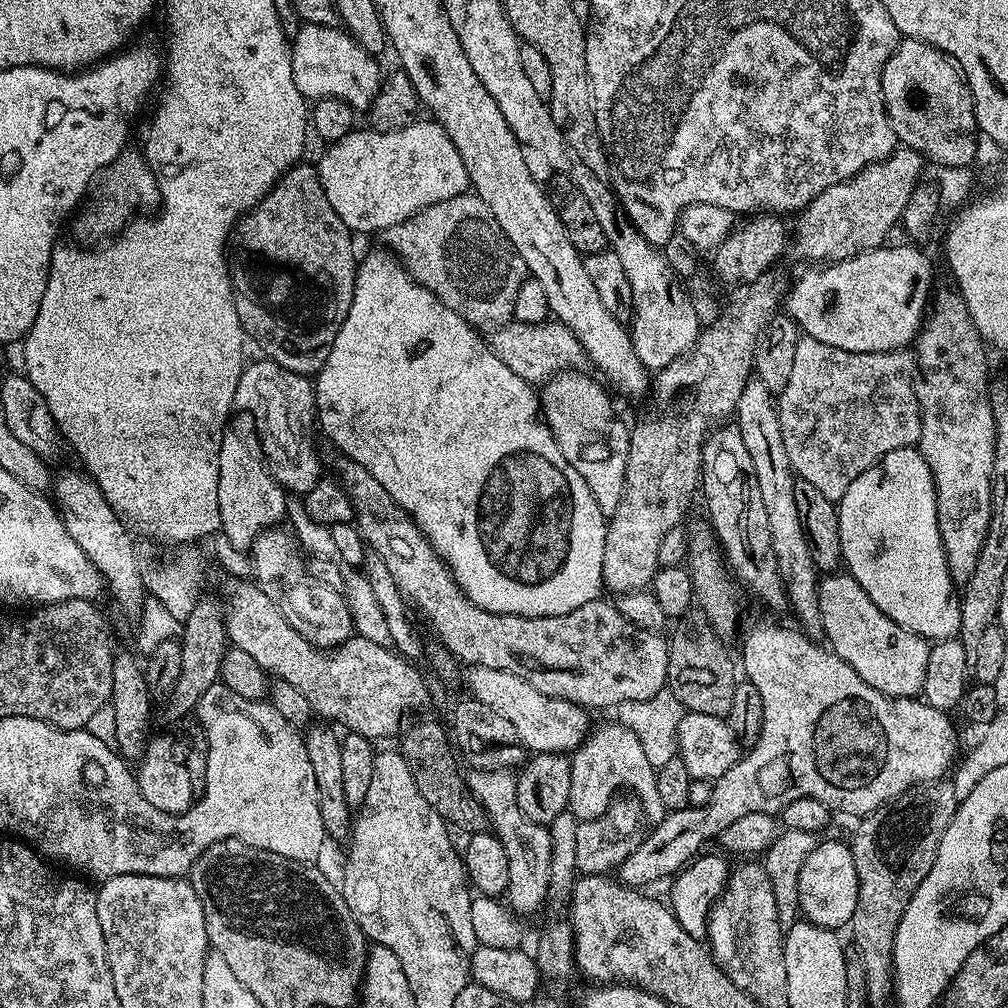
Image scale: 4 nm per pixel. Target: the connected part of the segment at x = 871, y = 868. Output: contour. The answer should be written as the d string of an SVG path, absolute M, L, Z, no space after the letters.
M943 778L930 781L927 784L914 785L898 794L881 808L876 808L867 813L859 821L856 833L850 839L854 870L858 870L858 906L854 906L852 923L851 947L858 950L862 958L862 970L866 970L866 986L868 998L873 1005L880 1004L884 999L893 995L892 986L892 951L894 950L894 934L898 930L898 922L922 878L930 874L930 866L934 866L936 851L940 845L942 834L946 826L956 813L957 802L954 798L954 786L951 779Z

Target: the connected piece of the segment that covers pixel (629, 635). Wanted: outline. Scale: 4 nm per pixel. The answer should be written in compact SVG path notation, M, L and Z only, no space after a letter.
M337 455L335 479L346 490L352 503L354 523L364 537L365 545L378 554L386 562L394 582L398 582L398 590L404 595L413 609L416 608L432 623L434 631L440 635L439 643L447 648L457 661L468 666L490 666L498 670L510 670L510 674L518 674L518 678L526 678L534 690L542 690L542 694L550 694L554 698L570 700L585 710L592 708L615 709L622 702L638 702L646 698L654 698L654 694L665 691L668 682L668 640L660 637L659 631L650 628L639 628L630 623L615 606L607 604L604 598L594 602L586 602L586 606L578 606L578 610L570 610L570 614L557 616L511 616L487 612L466 598L466 594L456 585L444 559L430 546L424 531L410 519L386 494L386 489L366 466L358 466L358 462L349 460L347 456Z

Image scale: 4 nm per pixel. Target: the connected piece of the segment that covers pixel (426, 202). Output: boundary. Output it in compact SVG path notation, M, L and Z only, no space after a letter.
M431 118L419 120L409 122L403 128L395 128L393 132L349 130L339 140L325 147L328 149L321 154L320 164L318 163L320 185L322 190L326 190L326 199L330 206L334 206L334 214L338 214L342 222L346 222L353 234L379 233L415 212L421 212L426 206L432 206L434 202L463 196L469 191L466 166L462 166L462 154L454 150L454 142L450 142L446 130Z

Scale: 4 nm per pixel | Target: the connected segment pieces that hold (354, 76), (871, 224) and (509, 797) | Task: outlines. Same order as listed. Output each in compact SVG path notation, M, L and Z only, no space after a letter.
M301 23L291 37L290 47L294 82L309 101L330 96L346 102L353 110L367 110L372 104L382 79L382 71L376 65L377 57L367 52L343 27Z
M897 147L885 160L877 164L866 166L854 178L846 182L838 182L838 186L830 186L830 190L822 190L818 198L814 198L807 206L801 208L795 217L794 235L790 240L791 251L796 251L800 260L812 260L808 262L835 262L848 260L851 256L857 256L860 252L873 252L881 247L884 240L892 231L897 230L906 210L906 204L918 184L921 183L920 171L926 165L925 157L912 148Z
M499 768L493 772L472 770L467 773L468 790L476 795L480 805L486 810L491 831L502 842L506 850L506 862L510 862L510 878L506 893L507 905L518 914L534 912L546 902L546 884L550 878L550 854L552 853L552 833L538 822L530 822L526 814L518 808L516 797L515 771Z

